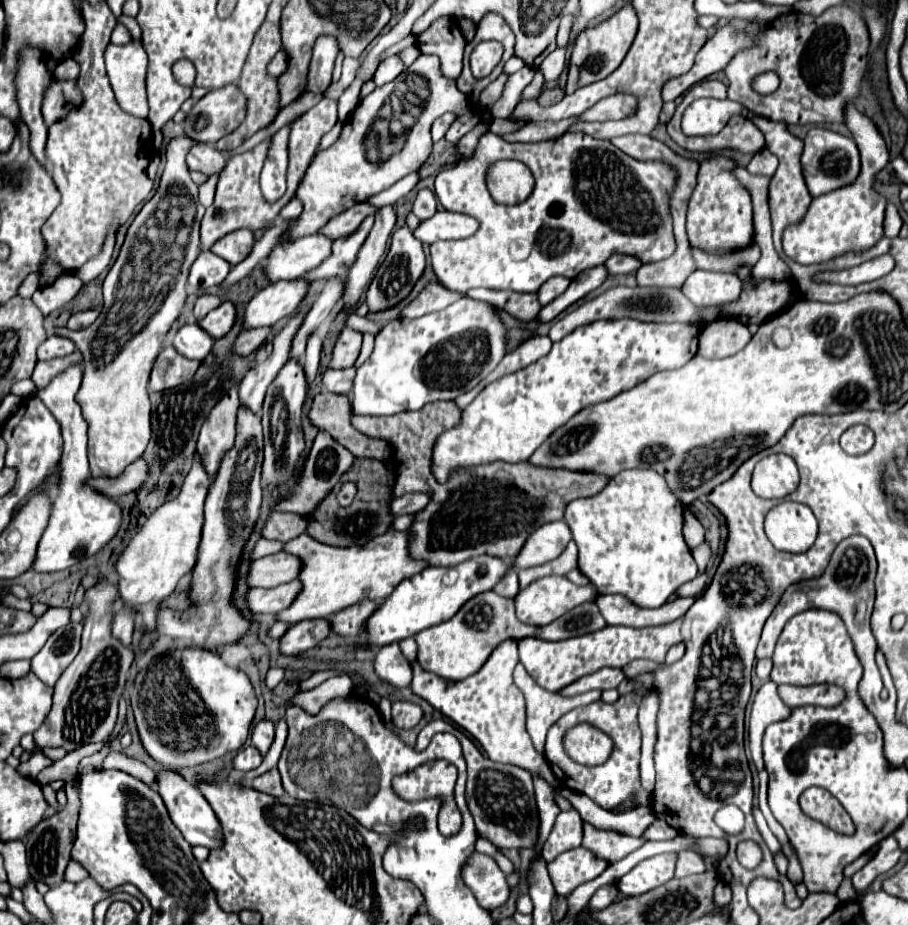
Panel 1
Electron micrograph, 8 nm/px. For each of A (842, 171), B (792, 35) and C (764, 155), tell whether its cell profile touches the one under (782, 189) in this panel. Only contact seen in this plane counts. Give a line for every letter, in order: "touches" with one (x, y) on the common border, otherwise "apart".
A: touches (802, 171)
B: touches (769, 118)
C: touches (776, 156)

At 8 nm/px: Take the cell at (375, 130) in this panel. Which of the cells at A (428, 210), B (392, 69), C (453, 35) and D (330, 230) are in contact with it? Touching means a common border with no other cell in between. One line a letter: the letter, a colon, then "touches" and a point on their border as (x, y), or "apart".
A: apart
B: touches (392, 79)
C: touches (440, 64)
D: touches (338, 213)

